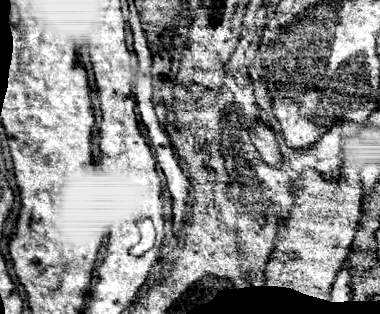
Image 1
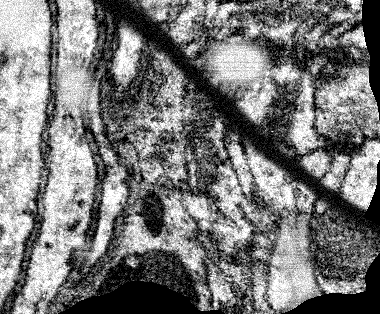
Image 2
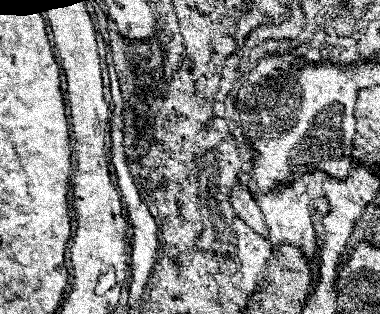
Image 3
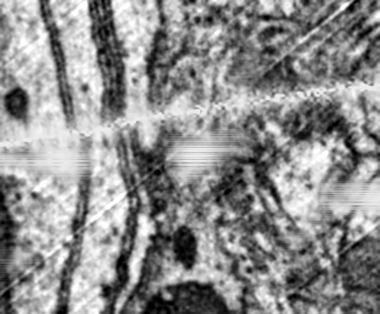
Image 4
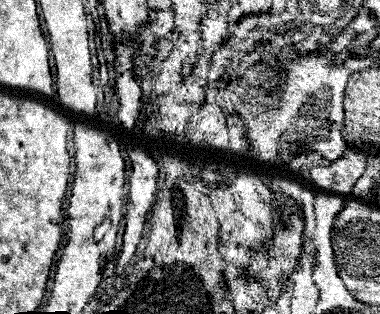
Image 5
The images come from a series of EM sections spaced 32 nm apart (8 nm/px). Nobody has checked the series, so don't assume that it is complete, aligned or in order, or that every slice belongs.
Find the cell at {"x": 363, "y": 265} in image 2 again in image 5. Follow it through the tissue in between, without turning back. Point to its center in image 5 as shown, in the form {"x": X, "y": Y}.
{"x": 371, "y": 244}

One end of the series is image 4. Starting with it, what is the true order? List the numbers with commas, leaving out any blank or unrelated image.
4, 2, 5, 3, 1

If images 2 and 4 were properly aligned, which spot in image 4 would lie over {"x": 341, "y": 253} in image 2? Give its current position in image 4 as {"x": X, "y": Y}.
{"x": 375, "y": 283}

